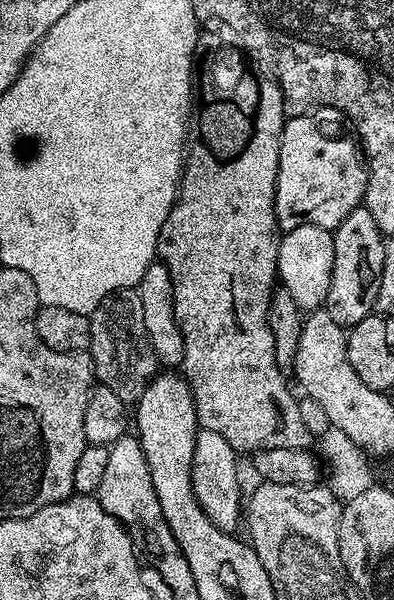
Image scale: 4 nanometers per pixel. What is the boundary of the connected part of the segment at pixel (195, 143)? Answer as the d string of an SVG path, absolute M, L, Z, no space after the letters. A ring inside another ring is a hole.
M216 46L216 47L214 47L214 48L213 48L213 50L208 50L208 51L206 51L206 52L205 52L205 54L204 54L204 59L202 59L202 60L201 60L201 62L200 62L200 59L199 59L199 62L198 62L198 69L197 69L197 70L196 70L196 71L195 71L195 74L194 74L194 105L193 105L193 108L192 108L192 116L191 116L191 119L190 119L190 125L189 125L189 128L188 128L188 137L187 137L187 139L186 139L186 153L185 153L185 156L184 156L184 173L183 173L183 174L181 174L181 175L180 175L180 188L179 188L179 190L177 190L177 191L176 191L176 203L174 203L174 204L173 204L173 206L172 206L172 207L171 207L171 208L170 208L170 216L166 216L166 224L162 224L162 228L161 228L161 229L160 229L160 235L159 235L159 236L158 236L158 244L157 244L157 245L156 245L156 252L157 252L157 255L158 255L158 258L159 258L159 261L161 261L161 262L163 262L163 264L164 264L164 266L165 266L165 267L166 267L166 269L168 269L168 271L169 271L169 272L170 272L170 280L171 280L171 281L172 281L172 283L173 283L173 284L174 284L174 292L173 292L173 293L172 293L172 295L173 295L173 296L174 296L174 312L175 312L175 313L176 313L176 319L177 319L177 320L178 320L178 324L179 324L179 325L180 325L180 331L181 331L181 332L182 332L182 336L183 336L183 337L184 337L184 364L183 364L183 367L182 367L182 377L183 377L183 379L184 379L184 381L185 381L185 382L187 382L187 384L188 384L188 387L189 387L189 388L190 388L190 392L191 392L191 393L192 393L192 399L193 399L193 400L194 400L194 404L195 404L195 405L196 405L196 421L197 421L197 423L199 423L199 425L200 425L200 426L201 426L201 427L203 427L203 429L205 429L205 430L209 430L209 431L210 431L210 432L218 432L218 436L222 436L222 437L224 437L224 439L225 439L225 440L230 440L230 444L231 444L231 445L232 445L232 446L233 446L233 447L234 447L234 448L235 448L235 450L236 450L236 451L237 451L237 452L244 452L244 450L249 450L249 452L255 452L255 451L257 451L257 450L269 450L269 449L270 449L270 448L294 448L294 449L295 449L295 450L306 450L306 449L309 449L309 447L311 447L311 446L312 446L312 445L313 445L313 444L312 444L312 443L311 443L311 442L314 442L314 435L312 435L312 434L311 434L311 433L310 433L310 432L306 432L306 424L302 424L302 412L301 412L301 411L300 411L300 403L299 403L299 401L298 401L298 398L297 398L297 395L295 395L295 396L294 396L294 395L292 395L292 390L293 390L293 387L292 387L292 386L291 386L291 385L290 385L290 382L289 382L289 386L290 386L290 387L288 387L288 382L287 382L287 380L286 380L286 379L284 379L284 378L287 378L287 377L285 377L285 375L284 375L284 374L283 374L283 373L282 373L282 371L281 371L281 368L280 368L280 365L278 365L278 364L277 364L277 362L276 362L276 357L275 357L275 356L274 356L274 336L273 336L273 335L272 335L272 333L271 333L271 332L270 332L270 320L269 320L269 319L268 319L268 309L269 309L269 308L270 308L270 300L271 300L271 299L272 299L272 291L273 291L273 289L274 289L274 287L275 287L275 286L276 286L276 285L277 285L277 282L278 282L278 277L277 277L277 271L276 271L276 265L277 265L277 264L278 264L278 252L279 252L279 244L280 244L280 240L281 240L281 235L282 235L282 231L281 231L281 228L280 228L280 226L279 226L279 225L278 225L278 223L277 223L277 222L276 222L276 213L275 213L275 212L274 212L274 192L275 192L275 191L276 191L276 181L277 181L277 180L278 180L278 152L279 152L279 151L280 151L280 137L281 137L281 136L282 136L282 128L283 128L283 127L284 127L284 124L285 124L285 121L286 121L286 113L285 113L285 114L284 114L284 110L285 110L285 111L286 111L286 103L285 103L285 100L284 100L284 93L283 93L283 92L282 92L282 91L280 91L280 83L279 83L279 82L277 82L277 81L276 81L276 79L275 79L275 78L273 78L273 77L271 77L271 76L263 76L263 77L264 77L264 78L260 78L260 79L256 79L256 78L251 78L251 76L250 76L250 75L248 75L248 74L247 74L247 72L246 72L246 71L244 71L244 58L245 58L245 55L244 55L244 54L243 54L243 53L240 53L240 54L235 54L235 52L234 52L234 51L232 51L232 50L227 50L227 48L226 48L226 47L224 47L224 46Z

